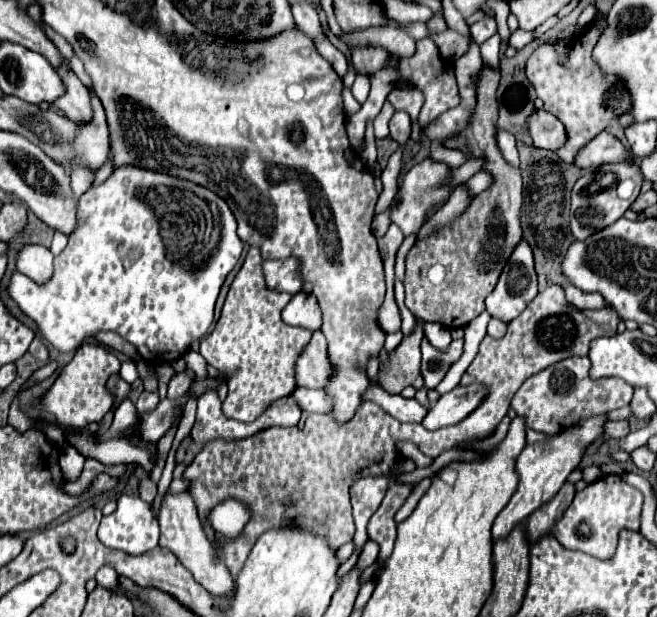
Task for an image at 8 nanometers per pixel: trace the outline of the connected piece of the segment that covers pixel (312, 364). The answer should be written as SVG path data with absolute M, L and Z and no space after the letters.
M320 330L312 332L310 342L298 356L296 364L296 384L306 388L322 388L328 374L332 372L328 354L326 354L326 338Z

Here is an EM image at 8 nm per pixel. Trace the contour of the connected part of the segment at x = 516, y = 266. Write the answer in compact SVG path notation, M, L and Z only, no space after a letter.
M522 238L510 254L494 292L486 298L486 310L504 322L510 322L534 300L536 294L538 278L534 270L534 254L530 244Z

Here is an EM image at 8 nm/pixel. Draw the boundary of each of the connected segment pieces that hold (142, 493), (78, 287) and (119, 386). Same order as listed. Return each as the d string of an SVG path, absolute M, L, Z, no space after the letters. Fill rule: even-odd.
M144 477L139 483L139 497L145 502L152 503L157 495L157 485Z
M122 166L122 168L114 170L112 176L106 182L102 182L96 188L90 188L84 196L80 196L80 200L78 200L78 224L76 224L74 232L70 234L70 238L68 238L68 246L54 258L54 276L44 284L36 284L32 278L28 278L26 274L16 270L10 278L8 294L20 306L20 310L38 324L42 336L58 352L72 352L84 340L94 338L102 330L106 330L106 332L110 330L110 332L120 334L132 346L136 346L138 354L146 362L150 362L150 364L166 364L168 362L170 364L170 362L176 362L180 356L184 356L188 352L188 348L192 346L192 342L200 340L208 332L208 328L214 320L214 304L216 304L220 286L224 284L226 274L236 266L236 262L242 254L242 248L244 248L244 242L236 234L236 226L238 226L236 218L234 218L232 210L228 208L226 200L222 200L218 194L210 192L208 188L202 188L202 186L190 182L190 180L150 172L150 170L144 170L144 168L138 168L138 166ZM134 250L140 250L138 258L132 258ZM126 258L132 258L132 262L126 264Z
M112 374L110 380L108 380L108 384L106 384L106 388L114 394L114 406L112 406L112 410L110 410L110 412L114 412L114 410L118 408L118 404L128 396L130 384L128 384L120 374Z

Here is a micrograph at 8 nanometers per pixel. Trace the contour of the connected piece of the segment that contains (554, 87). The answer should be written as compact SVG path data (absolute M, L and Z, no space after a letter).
M604 22L600 24L600 28L590 28L582 36L578 36L576 46L572 46L570 58L564 64L558 62L556 52L550 44L536 48L526 62L526 76L534 84L538 98L542 98L544 110L558 110L556 114L568 130L568 142L558 150L558 156L568 164L576 160L576 154L582 146L586 146L596 134L606 128L608 120L612 120L616 114L630 112L630 96L626 94L624 82L616 76L604 76L590 56L594 44L598 42L602 26Z

